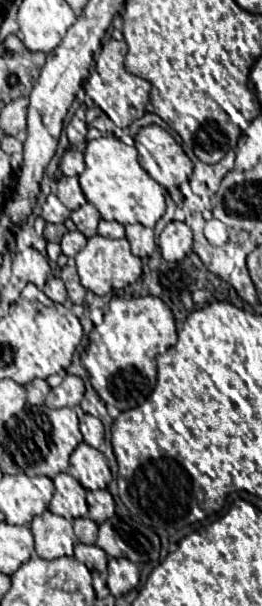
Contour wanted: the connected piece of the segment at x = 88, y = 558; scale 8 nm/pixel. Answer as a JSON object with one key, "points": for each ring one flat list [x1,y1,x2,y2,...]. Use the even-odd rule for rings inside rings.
{"points":[[77,543,75,545,75,559,79,559,89,571,107,571,107,553,99,549,97,545,85,545]]}

